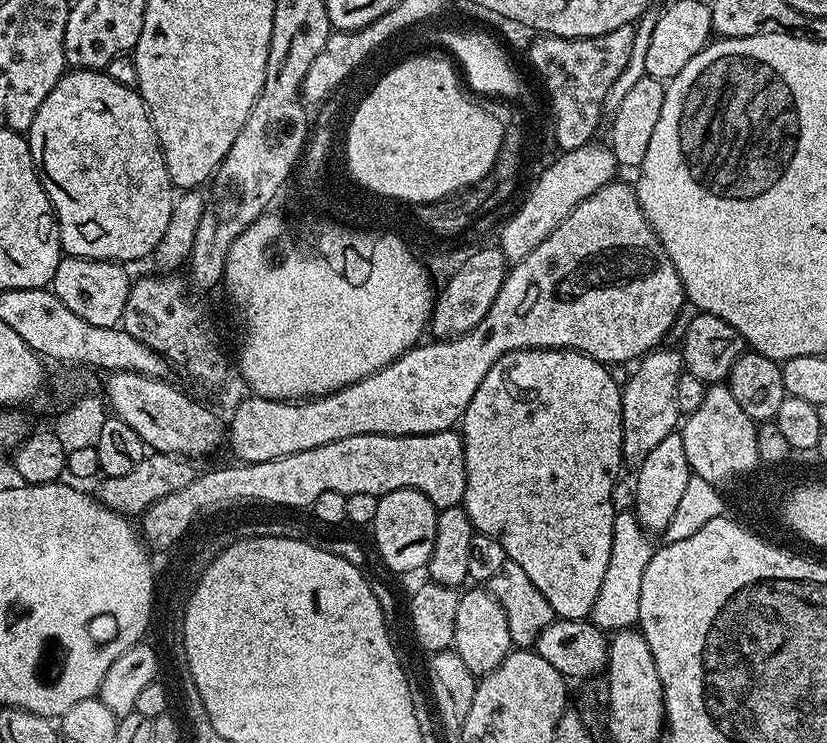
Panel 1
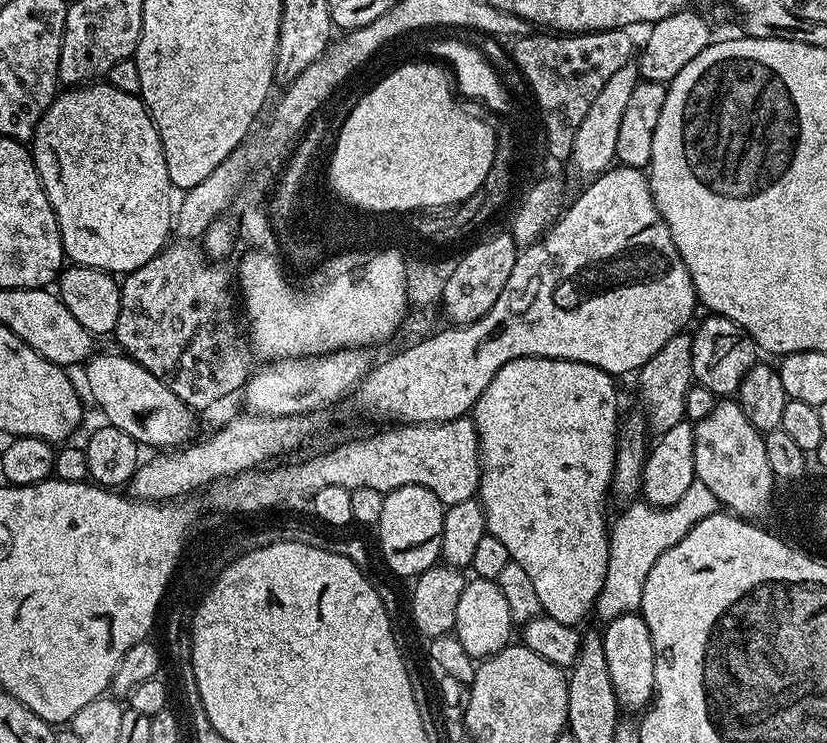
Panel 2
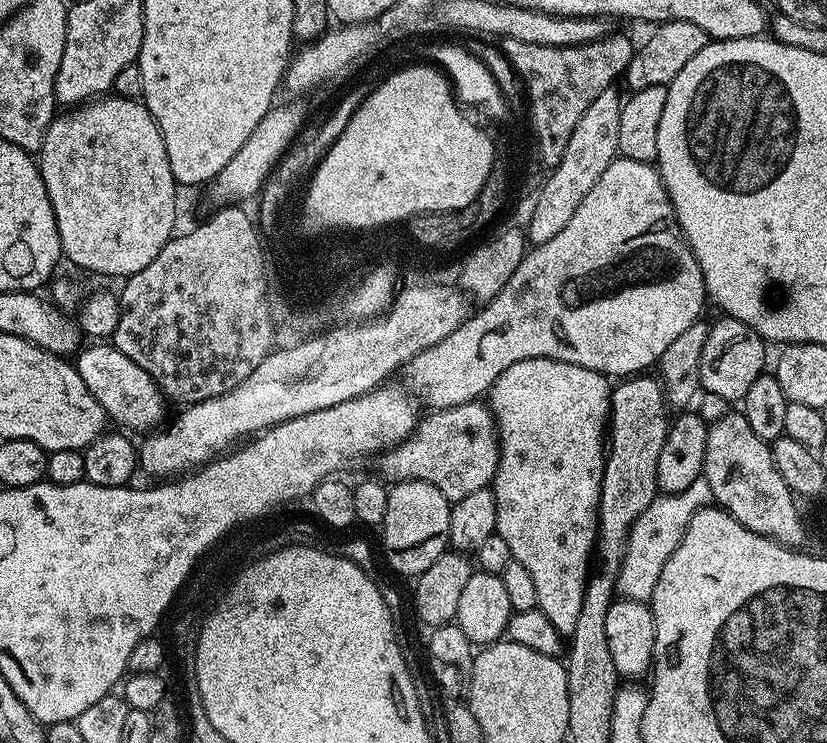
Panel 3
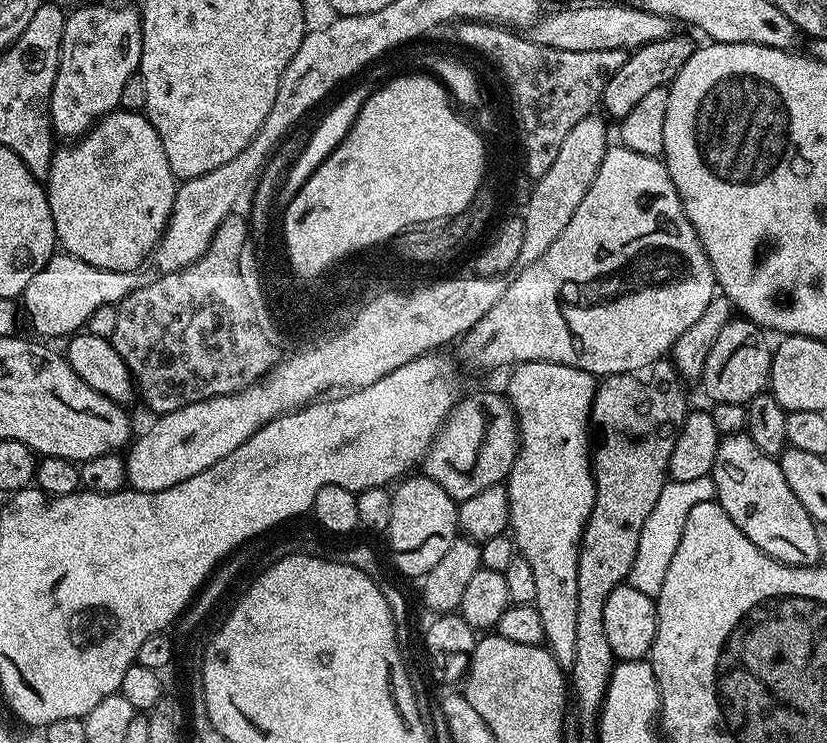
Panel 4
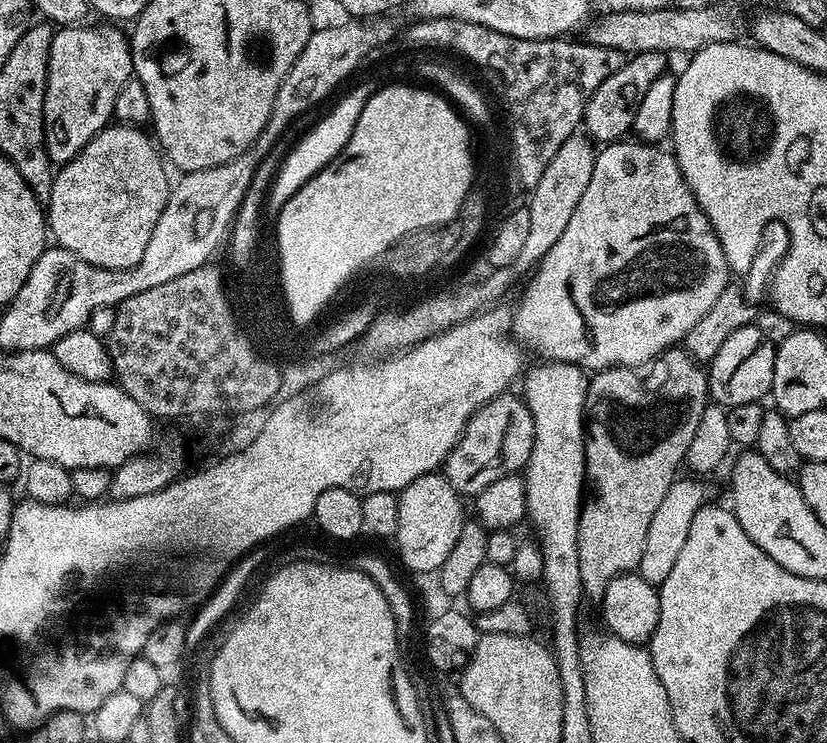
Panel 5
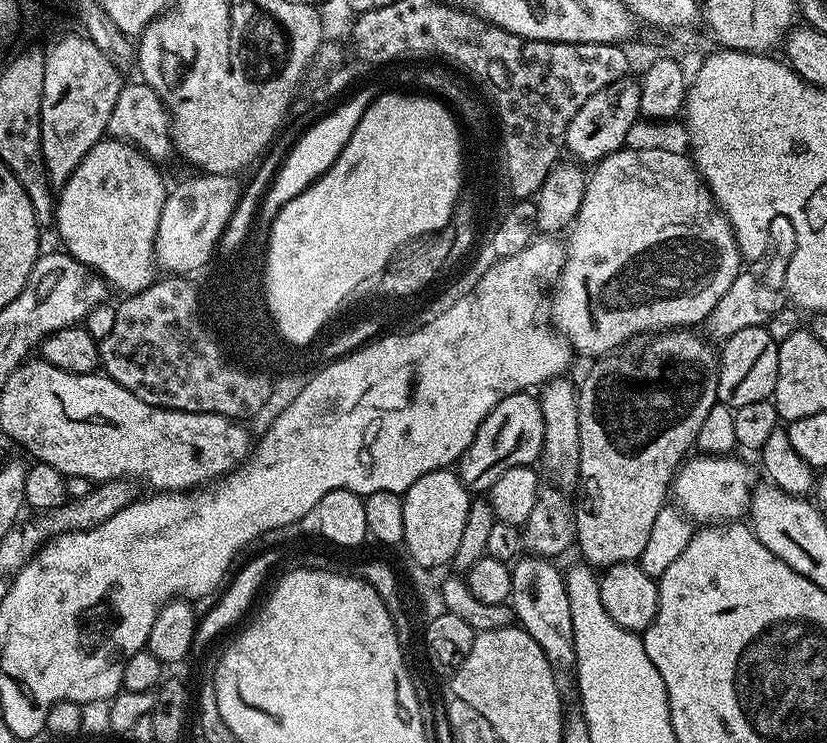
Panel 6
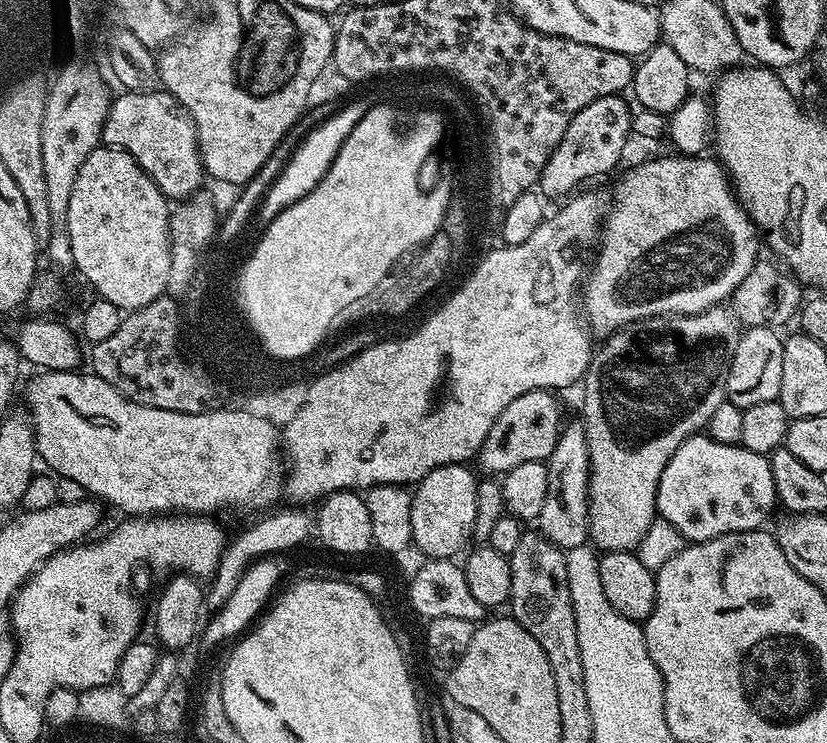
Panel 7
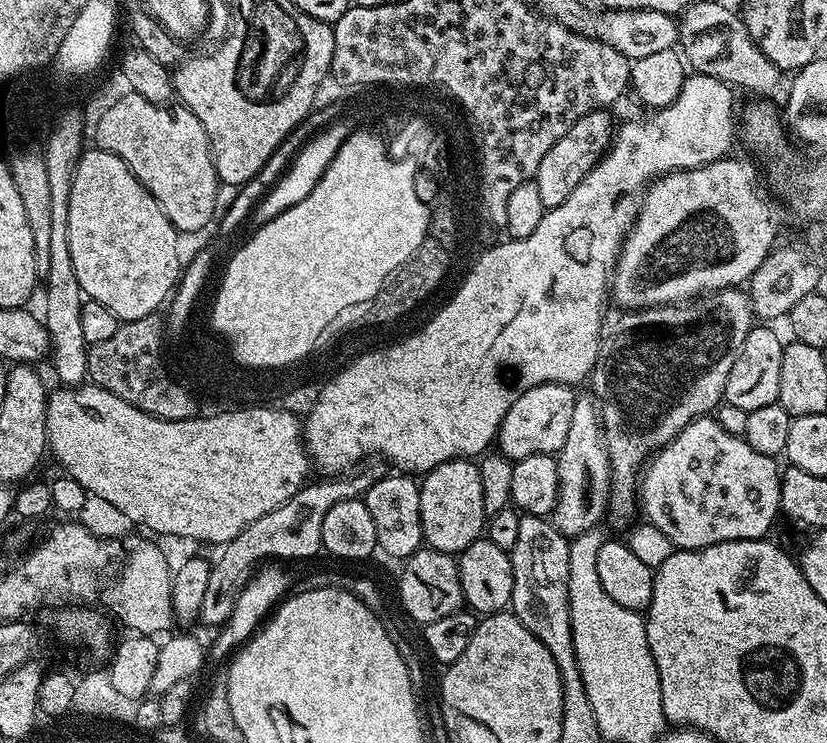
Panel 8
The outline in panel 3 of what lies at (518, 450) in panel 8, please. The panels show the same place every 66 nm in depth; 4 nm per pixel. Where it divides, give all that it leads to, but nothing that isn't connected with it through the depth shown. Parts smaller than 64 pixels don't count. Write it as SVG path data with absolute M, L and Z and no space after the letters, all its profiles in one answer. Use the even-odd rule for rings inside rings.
M473 402L429 411L402 443L380 453L379 475L388 482L430 482L446 494L449 502L455 502L491 485L499 457L496 417L487 403Z

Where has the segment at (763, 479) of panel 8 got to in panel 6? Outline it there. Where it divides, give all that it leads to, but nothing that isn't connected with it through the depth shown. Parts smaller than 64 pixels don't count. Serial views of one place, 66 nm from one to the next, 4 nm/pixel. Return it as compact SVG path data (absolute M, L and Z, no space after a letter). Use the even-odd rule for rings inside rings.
M696 454L681 464L676 479L670 485L670 492L680 511L689 520L700 526L707 526L740 522L749 515L752 493L758 484L757 469L755 467L752 469L746 461L735 458L736 456L732 454Z

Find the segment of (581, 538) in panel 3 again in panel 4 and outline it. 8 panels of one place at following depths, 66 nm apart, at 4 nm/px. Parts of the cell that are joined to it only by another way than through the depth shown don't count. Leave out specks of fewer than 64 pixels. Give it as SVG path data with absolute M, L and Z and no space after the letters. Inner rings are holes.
M527 360L524 364L515 365L511 372L506 395L516 414L520 451L506 481L510 502L508 526L519 555L524 556L534 570L534 587L538 589L535 606L542 622L544 644L561 668L571 670L574 666L574 646L578 646L574 626L578 619L578 554L584 527L596 497L590 451L590 421L598 380L581 368L545 360Z

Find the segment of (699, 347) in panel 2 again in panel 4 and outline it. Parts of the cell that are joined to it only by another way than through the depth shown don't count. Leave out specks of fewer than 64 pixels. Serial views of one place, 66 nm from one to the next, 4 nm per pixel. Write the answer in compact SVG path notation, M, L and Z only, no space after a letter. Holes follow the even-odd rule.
M729 320L722 334L718 334L714 346L710 346L710 355L706 357L702 385L709 401L717 404L734 402L747 406L758 393L769 387L774 348L771 343L768 345L767 338L760 327L750 320Z

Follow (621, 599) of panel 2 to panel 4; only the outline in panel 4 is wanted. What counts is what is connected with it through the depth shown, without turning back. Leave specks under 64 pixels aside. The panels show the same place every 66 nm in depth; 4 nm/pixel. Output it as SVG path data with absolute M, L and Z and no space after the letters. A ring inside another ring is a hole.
M711 476L694 478L690 482L678 482L669 479L662 486L662 494L658 494L658 502L654 502L654 510L650 510L650 518L642 525L642 534L638 537L638 554L634 554L634 566L630 566L630 574L627 583L634 586L634 590L642 590L642 594L653 598L659 596L662 590L662 582L666 582L666 570L670 570L670 561L678 550L678 542L682 542L682 530L686 530L686 518L690 518L690 510L698 506L698 502L710 502L716 500L716 487Z

